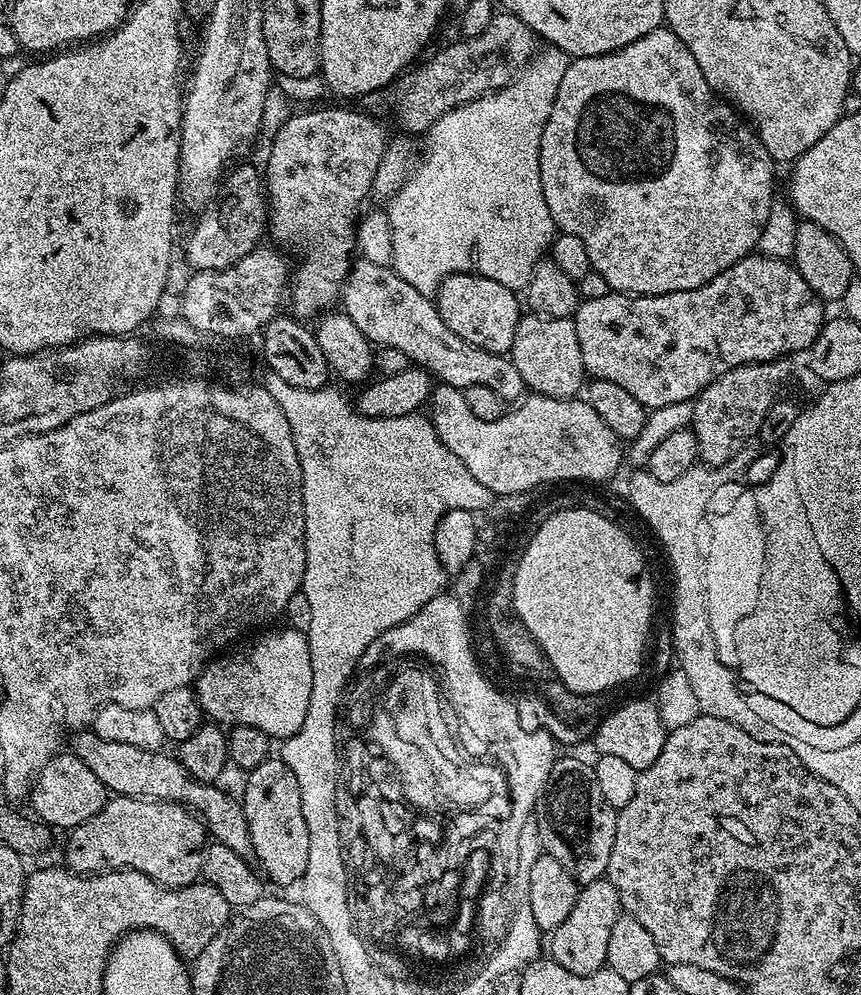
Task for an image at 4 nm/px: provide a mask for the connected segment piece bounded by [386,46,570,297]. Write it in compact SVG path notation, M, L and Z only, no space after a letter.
M545 47L537 51L529 60L525 68L497 92L488 92L484 96L479 96L476 100L466 102L438 118L428 128L422 140L422 148L428 153L424 156L424 161L415 165L414 171L409 176L406 183L397 190L396 195L391 197L390 206L387 205L386 211L390 218L390 226L394 234L394 254L392 255L391 267L396 269L397 274L406 278L414 290L421 292L423 296L431 297L435 293L436 287L445 280L451 272L470 272L477 276L494 278L494 282L502 282L502 286L513 290L527 289L532 272L536 268L537 262L545 255L544 247L549 247L550 241L557 235L558 229L554 218L550 214L550 206L546 206L546 198L542 194L542 178L540 177L540 143L542 142L542 130L546 130L546 122L550 118L550 110L554 98L558 94L558 86L562 86L562 74L566 74L570 57L561 48Z

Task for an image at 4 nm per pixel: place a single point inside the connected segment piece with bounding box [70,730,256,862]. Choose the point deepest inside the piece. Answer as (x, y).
(124, 770)

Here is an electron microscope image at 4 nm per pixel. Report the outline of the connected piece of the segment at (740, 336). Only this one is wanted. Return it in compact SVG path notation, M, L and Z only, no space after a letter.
M753 254L742 257L738 262L734 262L734 266L722 270L722 274L710 278L710 282L706 282L694 290L678 290L657 296L633 296L612 292L606 298L580 300L576 306L574 319L576 321L576 333L578 334L578 346L582 346L582 362L584 363L585 373L597 380L615 382L617 386L623 386L629 394L634 394L634 398L638 398L638 402L642 402L645 408L651 410L670 406L671 403L686 403L695 400L696 395L703 388L710 386L710 382L714 382L714 378L722 378L722 374L726 374L738 366L761 364L762 362L788 358L791 357L791 352L807 353L808 349L812 347L814 338L818 338L818 334L824 325L826 319L824 308L826 308L825 301L816 296L814 290L810 290L810 286L806 286L802 274L798 274L795 264L787 259Z

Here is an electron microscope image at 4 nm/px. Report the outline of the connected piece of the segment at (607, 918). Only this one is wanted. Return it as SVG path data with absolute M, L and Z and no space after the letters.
M606 878L583 885L577 891L574 910L566 917L566 922L550 933L552 952L550 959L570 970L570 974L594 974L605 967L610 950L610 933L614 931L614 922L622 915L618 890Z

